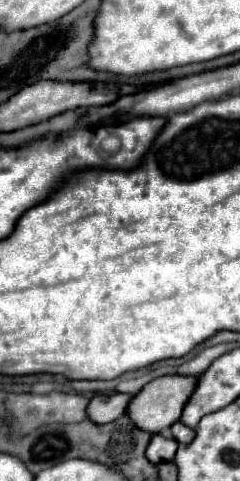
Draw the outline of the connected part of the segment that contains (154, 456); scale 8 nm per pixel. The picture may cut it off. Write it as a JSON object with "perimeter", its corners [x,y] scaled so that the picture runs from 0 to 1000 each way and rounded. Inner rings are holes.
{"perimeter":[[[633,904],[625,925],[608,933],[608,954],[625,954],[625,963],[658,967],[683,958],[717,958],[733,946],[742,921],[717,909],[692,904]]]}

